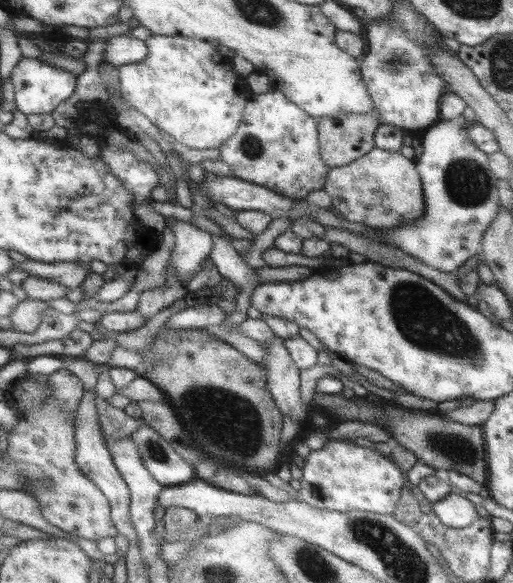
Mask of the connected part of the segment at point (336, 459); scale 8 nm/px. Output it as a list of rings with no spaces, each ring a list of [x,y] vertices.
[[[328,439],[320,449],[311,450],[307,454],[307,458],[304,459],[301,471],[298,499],[320,510],[340,512],[359,510],[391,515],[398,504],[404,487],[405,475],[401,473],[401,470],[395,464],[389,461],[387,455],[379,454],[379,451],[372,451],[369,448],[357,446],[355,443],[345,440]]]

